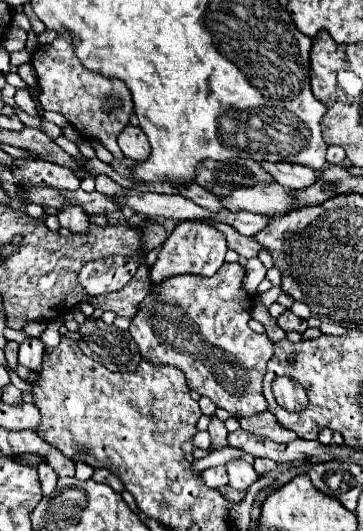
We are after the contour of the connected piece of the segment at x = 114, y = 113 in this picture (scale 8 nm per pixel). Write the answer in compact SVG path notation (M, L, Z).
M62 32L52 44L38 46L32 54L32 66L38 78L38 102L42 110L54 110L66 116L66 120L86 138L96 138L106 150L112 152L114 160L122 160L124 154L118 148L118 134L130 122L134 110L130 90L118 78L106 78L98 72L92 72L82 66L74 54L72 36Z

